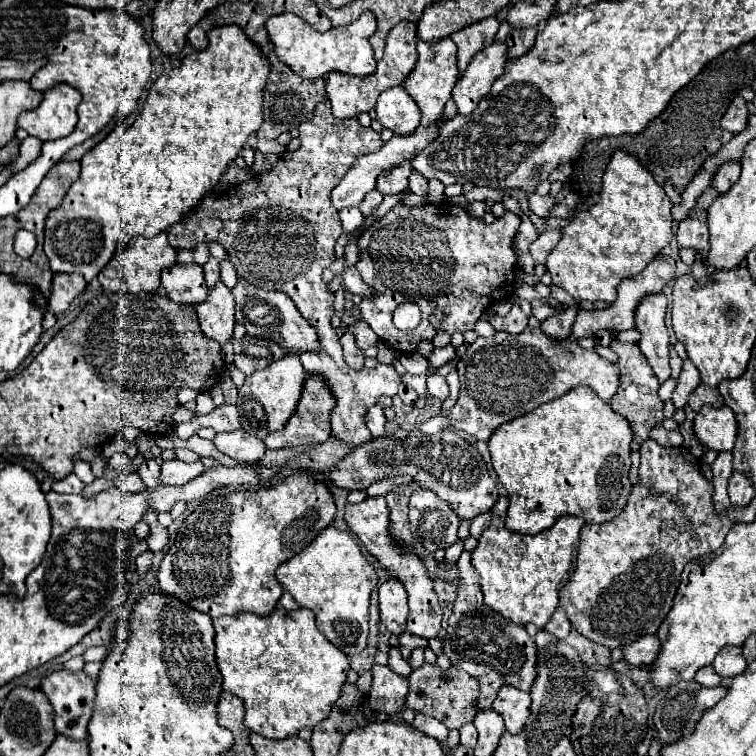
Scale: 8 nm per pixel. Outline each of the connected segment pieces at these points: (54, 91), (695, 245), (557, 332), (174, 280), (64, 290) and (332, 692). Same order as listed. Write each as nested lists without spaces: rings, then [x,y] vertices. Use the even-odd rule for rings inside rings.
[[[56,84],[44,90],[44,98],[36,108],[18,116],[18,126],[44,142],[68,136],[78,122],[76,108],[82,102],[80,98],[82,94],[70,84]]]
[[[702,196],[702,202],[696,202],[696,206],[690,210],[690,216],[680,222],[676,240],[680,248],[692,248],[702,258],[706,258],[706,246],[708,246],[708,220],[706,220],[706,208],[714,196]]]
[[[568,306],[564,312],[546,318],[546,320],[540,324],[540,330],[542,330],[546,336],[550,336],[550,338],[560,338],[560,340],[564,340],[566,336],[572,334],[572,324],[574,324],[574,320],[576,320],[576,306]]]
[[[176,264],[162,270],[162,290],[174,302],[184,304],[198,304],[206,300],[208,286],[204,282],[202,266],[200,264]]]
[[[54,274],[52,294],[50,294],[50,312],[64,312],[70,302],[86,288],[86,280],[80,274]]]
[[[276,608],[268,616],[258,614],[234,614],[234,616],[220,616],[214,618],[216,630],[216,662],[220,674],[224,678],[222,688],[230,694],[236,694],[244,700],[246,716],[244,724],[274,740],[282,740],[290,734],[298,734],[304,726],[316,726],[326,718],[332,704],[338,700],[340,686],[346,680],[346,672],[350,670],[348,656],[342,654],[336,646],[332,646],[316,628],[314,612],[306,608],[298,608],[288,612],[284,608]]]

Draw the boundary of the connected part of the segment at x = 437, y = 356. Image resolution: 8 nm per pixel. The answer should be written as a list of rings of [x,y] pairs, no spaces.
[[[448,344],[448,346],[440,346],[440,348],[434,348],[432,354],[428,356],[428,360],[438,368],[438,366],[444,366],[446,362],[450,362],[454,358],[454,346]]]

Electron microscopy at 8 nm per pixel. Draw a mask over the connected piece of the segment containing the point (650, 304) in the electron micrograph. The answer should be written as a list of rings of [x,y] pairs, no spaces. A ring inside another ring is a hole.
[[[654,294],[640,302],[636,310],[636,328],[642,338],[638,342],[642,354],[648,358],[658,382],[670,378],[670,336],[664,324],[666,296]]]

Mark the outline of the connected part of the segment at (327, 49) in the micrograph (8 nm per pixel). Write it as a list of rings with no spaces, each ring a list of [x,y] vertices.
[[[370,10],[362,12],[362,16],[354,20],[352,24],[330,28],[326,32],[314,30],[300,16],[276,14],[266,20],[266,30],[270,40],[276,46],[276,56],[284,64],[288,64],[292,70],[302,74],[304,78],[310,78],[310,80],[320,78],[320,76],[326,76],[330,70],[356,74],[356,76],[368,76],[376,70],[374,50],[368,42],[368,38],[376,32],[376,18]]]

